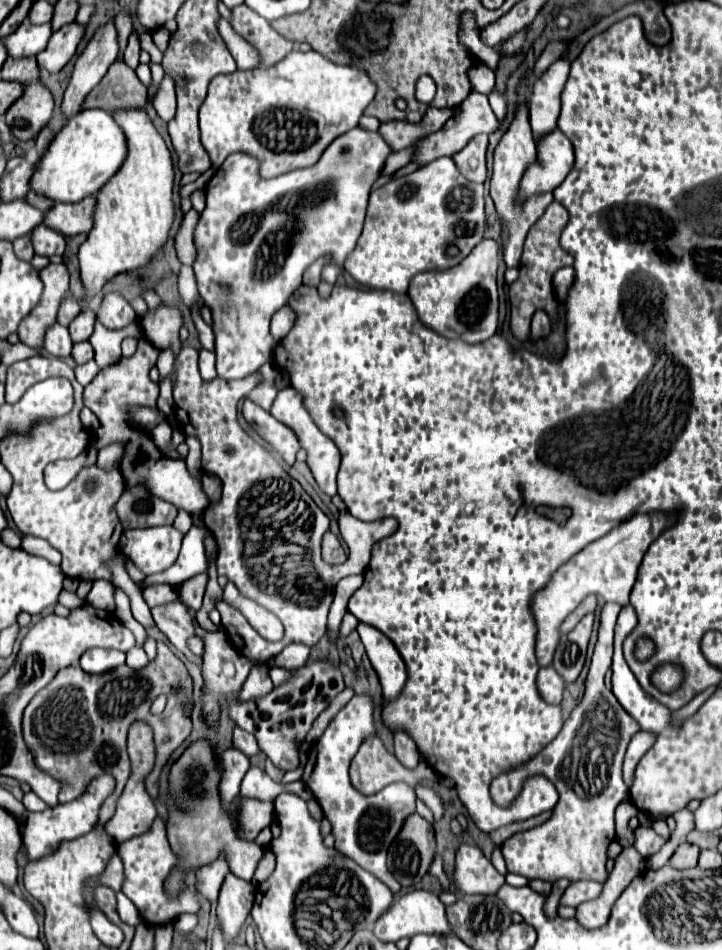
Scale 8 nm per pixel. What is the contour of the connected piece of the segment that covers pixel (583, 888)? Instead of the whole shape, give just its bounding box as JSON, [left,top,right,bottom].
[560,880,602,906]

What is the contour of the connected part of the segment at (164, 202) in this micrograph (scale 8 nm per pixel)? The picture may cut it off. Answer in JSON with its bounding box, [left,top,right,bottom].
[78,112,176,308]

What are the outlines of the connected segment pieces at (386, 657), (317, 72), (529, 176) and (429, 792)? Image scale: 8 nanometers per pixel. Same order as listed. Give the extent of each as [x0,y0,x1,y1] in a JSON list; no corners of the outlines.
[[358,624,406,700],[200,50,376,178],[520,128,574,192],[414,784,444,822]]

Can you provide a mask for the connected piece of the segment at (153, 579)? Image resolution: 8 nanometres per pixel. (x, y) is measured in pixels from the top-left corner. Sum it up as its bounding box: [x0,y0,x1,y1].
[141,526,206,587]

